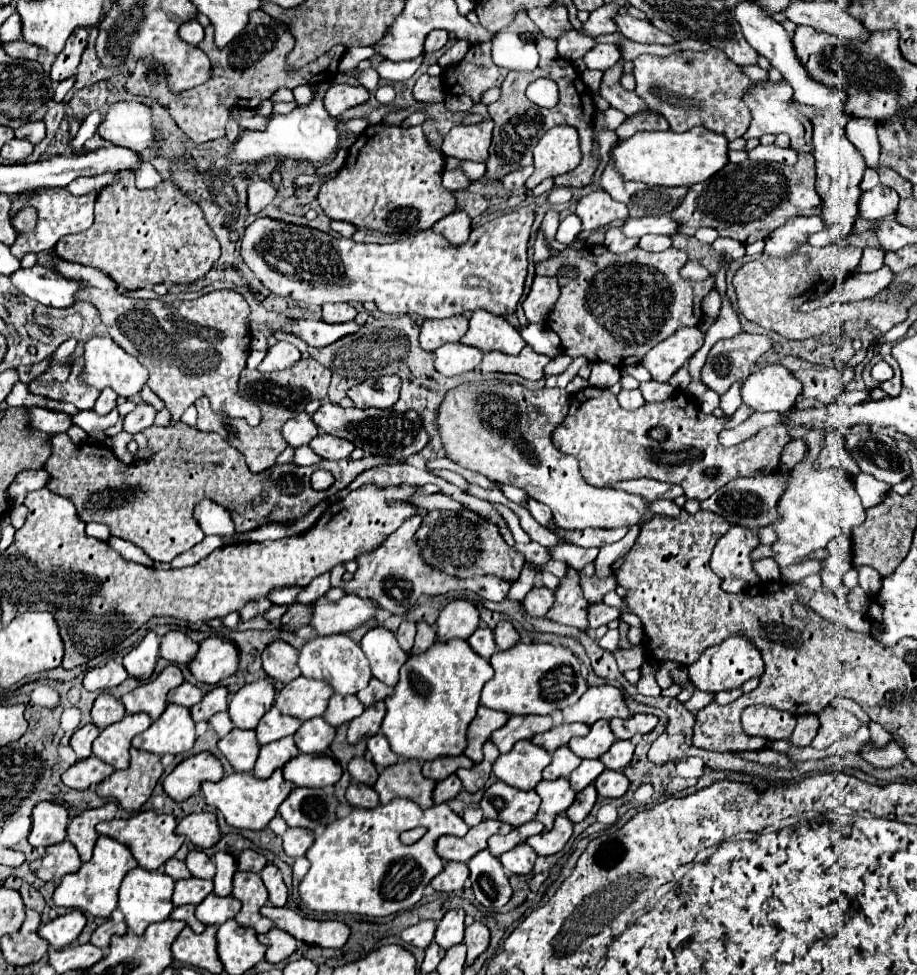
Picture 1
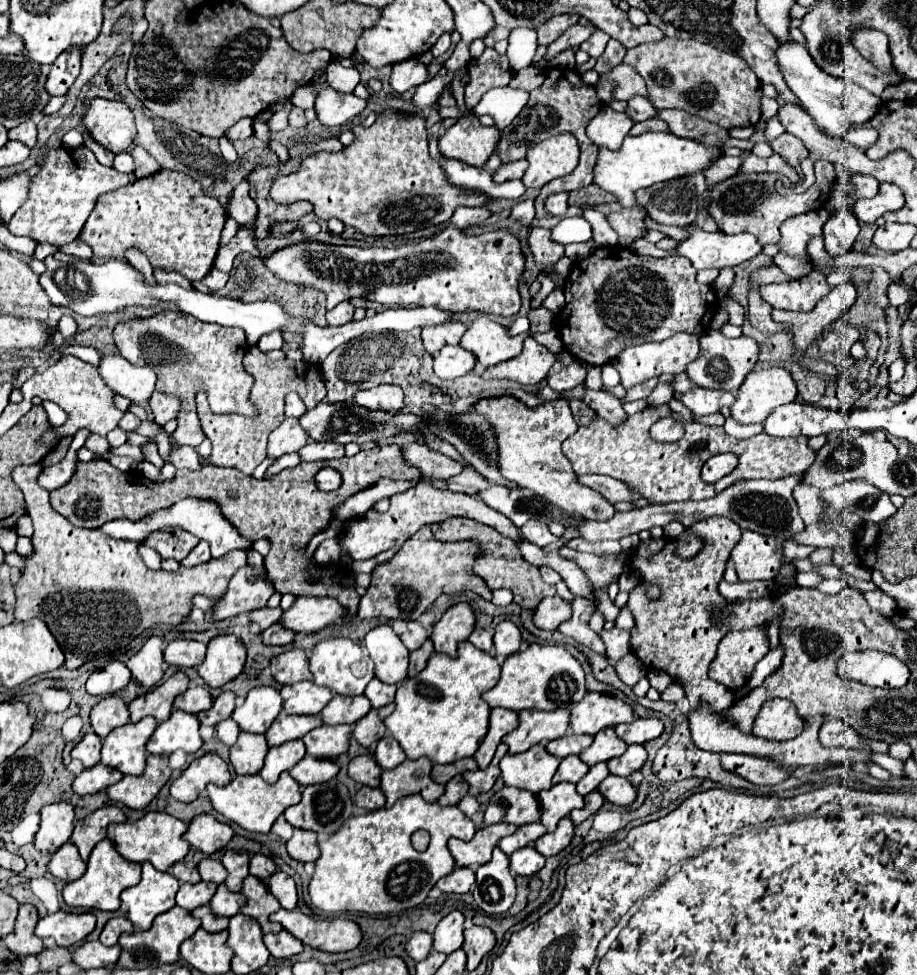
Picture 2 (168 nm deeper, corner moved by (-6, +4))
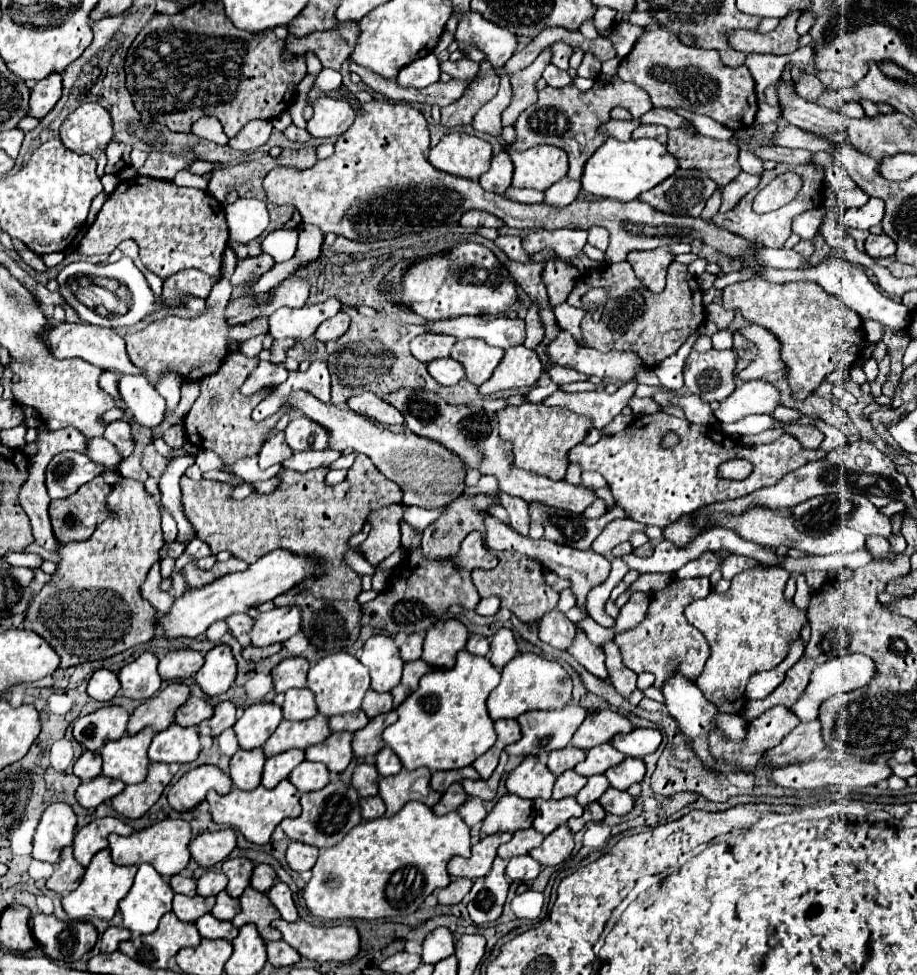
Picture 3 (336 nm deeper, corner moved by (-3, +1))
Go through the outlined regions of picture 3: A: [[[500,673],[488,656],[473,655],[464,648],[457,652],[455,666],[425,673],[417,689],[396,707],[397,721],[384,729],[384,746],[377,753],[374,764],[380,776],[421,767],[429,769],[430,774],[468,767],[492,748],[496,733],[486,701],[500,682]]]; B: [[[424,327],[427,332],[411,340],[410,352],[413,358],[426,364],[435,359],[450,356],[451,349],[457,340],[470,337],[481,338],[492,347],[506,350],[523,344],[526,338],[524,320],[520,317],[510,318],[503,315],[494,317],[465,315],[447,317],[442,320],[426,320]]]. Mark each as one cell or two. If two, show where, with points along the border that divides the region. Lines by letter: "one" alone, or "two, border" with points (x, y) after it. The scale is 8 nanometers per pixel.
A: two, border (384, 744), (395, 753), (404, 768)
B: two, border (427, 332), (448, 334), (458, 339)

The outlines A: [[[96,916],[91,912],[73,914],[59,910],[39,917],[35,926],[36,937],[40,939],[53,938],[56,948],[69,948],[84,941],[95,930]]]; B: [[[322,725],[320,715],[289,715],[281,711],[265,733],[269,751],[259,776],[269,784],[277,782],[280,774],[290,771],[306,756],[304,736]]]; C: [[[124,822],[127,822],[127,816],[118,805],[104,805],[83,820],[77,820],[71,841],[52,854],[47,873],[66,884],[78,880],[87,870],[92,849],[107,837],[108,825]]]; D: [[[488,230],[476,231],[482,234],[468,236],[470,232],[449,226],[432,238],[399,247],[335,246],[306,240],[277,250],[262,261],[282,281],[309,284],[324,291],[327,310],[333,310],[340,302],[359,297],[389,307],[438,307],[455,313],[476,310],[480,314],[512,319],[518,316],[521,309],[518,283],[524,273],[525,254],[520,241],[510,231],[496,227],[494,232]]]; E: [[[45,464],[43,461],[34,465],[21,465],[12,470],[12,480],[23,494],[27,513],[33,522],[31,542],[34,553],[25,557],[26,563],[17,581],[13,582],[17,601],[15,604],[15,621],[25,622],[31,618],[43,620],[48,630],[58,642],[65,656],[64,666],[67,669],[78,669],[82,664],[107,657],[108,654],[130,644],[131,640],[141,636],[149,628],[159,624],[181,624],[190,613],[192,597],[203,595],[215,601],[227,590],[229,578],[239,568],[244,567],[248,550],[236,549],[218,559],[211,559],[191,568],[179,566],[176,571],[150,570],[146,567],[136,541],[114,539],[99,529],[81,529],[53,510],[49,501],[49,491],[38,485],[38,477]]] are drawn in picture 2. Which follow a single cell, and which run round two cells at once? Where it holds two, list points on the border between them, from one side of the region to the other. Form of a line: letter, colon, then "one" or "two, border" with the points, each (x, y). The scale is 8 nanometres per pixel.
A: one
B: two, border (302, 739), (285, 741), (282, 744), (269, 748)
C: two, border (71, 840), (79, 855), (86, 862)
D: one
E: one

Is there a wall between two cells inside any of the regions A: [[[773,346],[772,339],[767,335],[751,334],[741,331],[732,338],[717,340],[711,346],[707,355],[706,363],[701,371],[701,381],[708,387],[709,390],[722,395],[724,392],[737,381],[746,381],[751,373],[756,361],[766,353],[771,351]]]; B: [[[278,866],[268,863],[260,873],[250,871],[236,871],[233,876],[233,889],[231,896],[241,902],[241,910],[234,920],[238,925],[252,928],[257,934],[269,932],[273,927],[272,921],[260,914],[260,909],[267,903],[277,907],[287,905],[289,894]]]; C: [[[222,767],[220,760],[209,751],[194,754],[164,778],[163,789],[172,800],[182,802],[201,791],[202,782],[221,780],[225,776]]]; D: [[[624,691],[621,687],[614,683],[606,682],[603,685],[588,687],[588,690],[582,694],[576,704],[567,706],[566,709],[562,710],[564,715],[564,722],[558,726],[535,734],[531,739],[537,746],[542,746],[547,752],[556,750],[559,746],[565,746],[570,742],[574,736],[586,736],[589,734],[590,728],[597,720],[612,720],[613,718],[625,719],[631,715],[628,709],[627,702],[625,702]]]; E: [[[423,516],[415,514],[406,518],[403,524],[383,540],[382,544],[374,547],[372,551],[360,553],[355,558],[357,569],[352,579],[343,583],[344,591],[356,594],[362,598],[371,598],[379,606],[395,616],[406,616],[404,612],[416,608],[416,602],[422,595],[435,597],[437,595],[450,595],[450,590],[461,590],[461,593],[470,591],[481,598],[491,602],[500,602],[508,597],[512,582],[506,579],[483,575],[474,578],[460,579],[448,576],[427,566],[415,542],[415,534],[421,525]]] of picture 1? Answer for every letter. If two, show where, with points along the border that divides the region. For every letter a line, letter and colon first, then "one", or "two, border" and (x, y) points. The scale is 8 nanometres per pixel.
A: one
B: two, border (260, 873), (259, 875), (267, 892), (267, 900), (269, 902)
C: one
D: two, border (563, 723), (581, 721), (591, 726)
E: one

